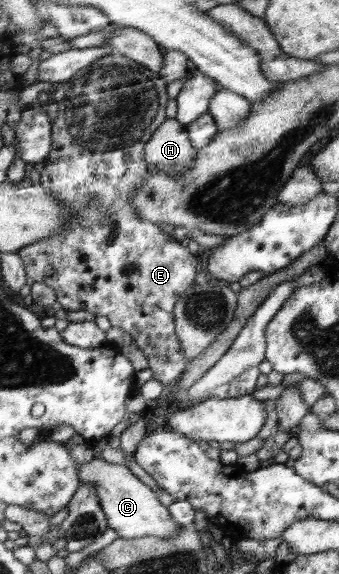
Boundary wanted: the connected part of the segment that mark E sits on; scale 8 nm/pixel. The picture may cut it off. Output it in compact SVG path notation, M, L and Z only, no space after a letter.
M112 50L112 53L100 58L100 60L96 60L96 63L92 63L86 70L76 72L70 83L66 84L65 89L64 98L58 103L58 117L53 126L52 152L46 162L43 162L44 170L40 172L40 182L52 195L63 201L63 206L75 216L75 219L71 222L71 231L69 233L54 235L34 244L29 244L27 247L22 247L17 252L18 256L23 260L26 274L31 282L44 282L44 284L53 288L56 294L56 302L59 302L67 311L88 310L88 312L92 312L96 316L105 316L110 321L111 326L122 328L126 337L128 337L128 341L133 341L144 352L144 356L149 362L149 368L153 372L153 378L159 380L162 384L170 384L170 386L174 384L176 386L179 380L182 379L183 372L186 371L190 360L187 360L187 357L183 355L185 352L183 352L182 341L179 340L176 333L174 310L178 301L196 282L198 260L181 243L178 244L176 240L170 238L170 235L164 234L156 226L156 223L141 219L139 213L136 213L131 205L132 197L149 177L148 164L146 164L146 145L150 142L151 136L166 120L166 114L164 114L164 108L166 108L166 102L168 102L166 81L157 72L152 72L147 66L140 65L138 62L132 61L131 58L124 57L123 54Z

